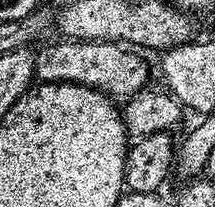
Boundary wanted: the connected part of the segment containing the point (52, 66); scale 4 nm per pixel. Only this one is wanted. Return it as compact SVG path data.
M69 40L47 44L35 52L35 80L44 84L85 84L112 98L130 98L148 87L147 64L138 51L106 40Z

